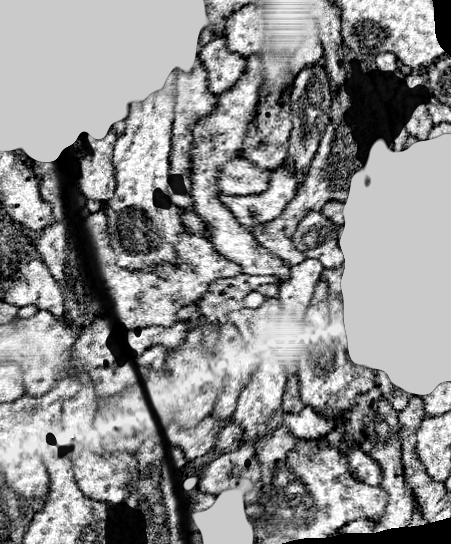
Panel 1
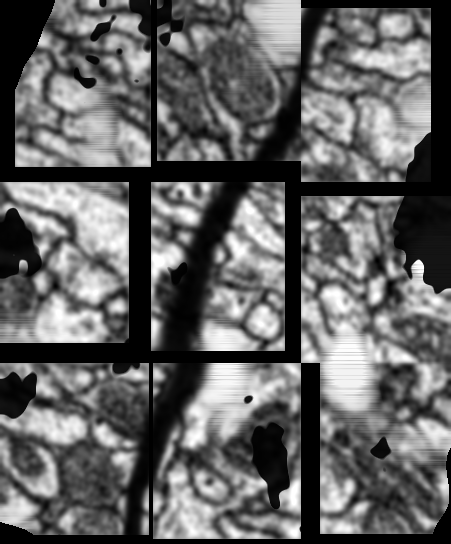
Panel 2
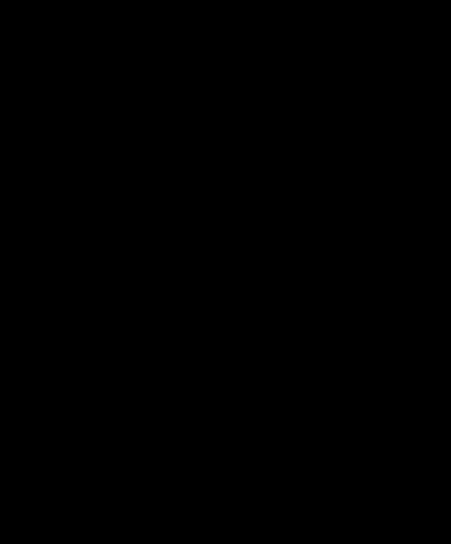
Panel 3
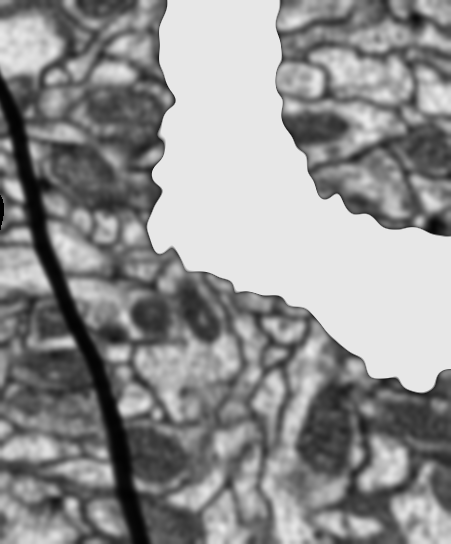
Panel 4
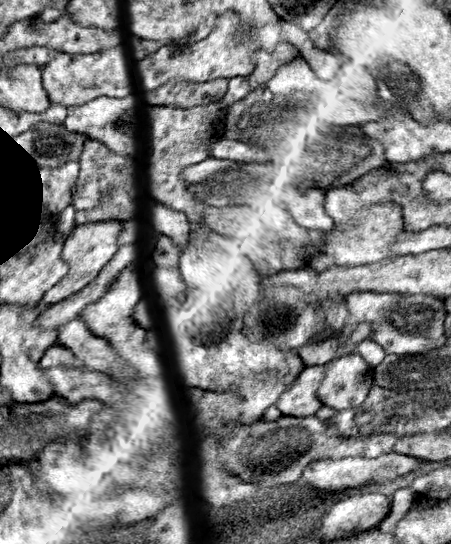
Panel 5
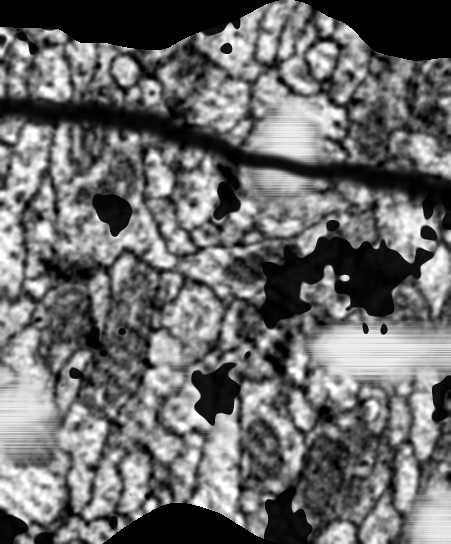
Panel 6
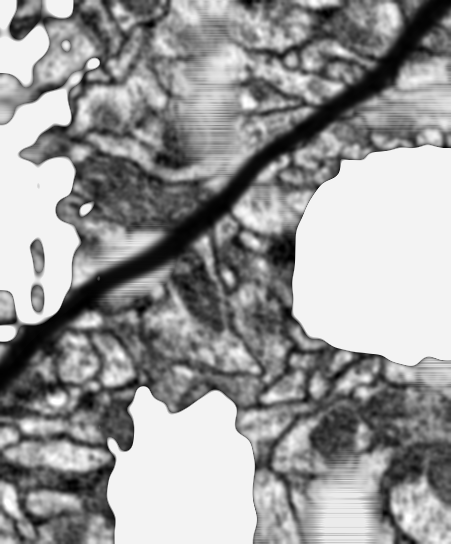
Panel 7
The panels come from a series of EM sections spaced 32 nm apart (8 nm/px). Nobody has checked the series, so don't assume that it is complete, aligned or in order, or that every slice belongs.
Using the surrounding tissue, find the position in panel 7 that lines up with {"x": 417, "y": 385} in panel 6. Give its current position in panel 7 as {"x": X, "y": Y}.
{"x": 81, "y": 448}

